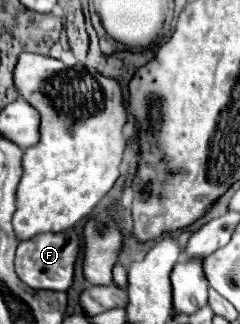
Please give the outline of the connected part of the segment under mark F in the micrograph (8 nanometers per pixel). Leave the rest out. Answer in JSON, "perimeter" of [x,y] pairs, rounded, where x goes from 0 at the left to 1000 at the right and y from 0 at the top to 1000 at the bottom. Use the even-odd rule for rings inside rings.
{"perimeter":[[[283,704],[275,716],[250,716],[250,722],[183,716],[183,722],[133,728],[125,741],[92,741],[75,753],[67,846],[125,889],[275,901],[308,870],[308,815],[317,815],[325,778],[333,778],[333,722],[308,704]]]}

